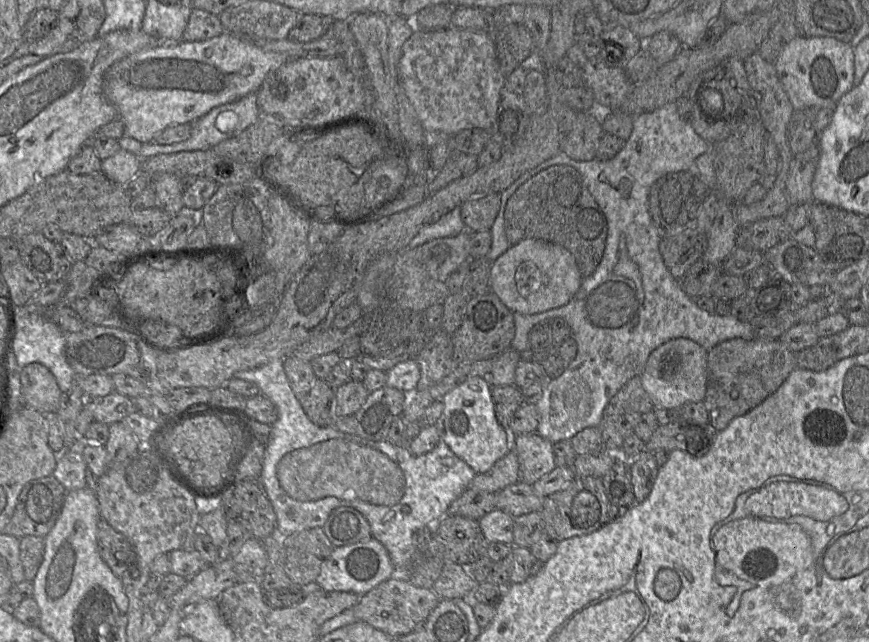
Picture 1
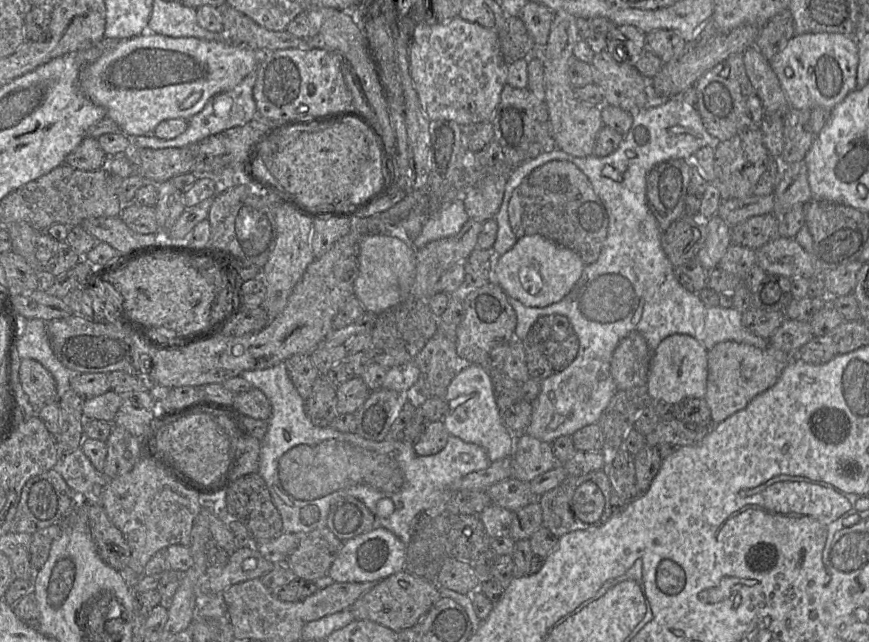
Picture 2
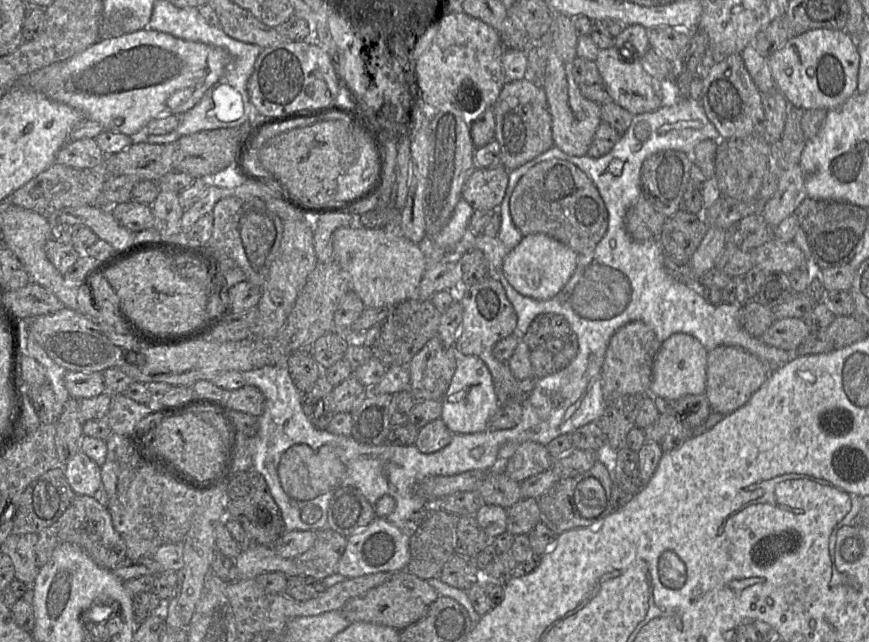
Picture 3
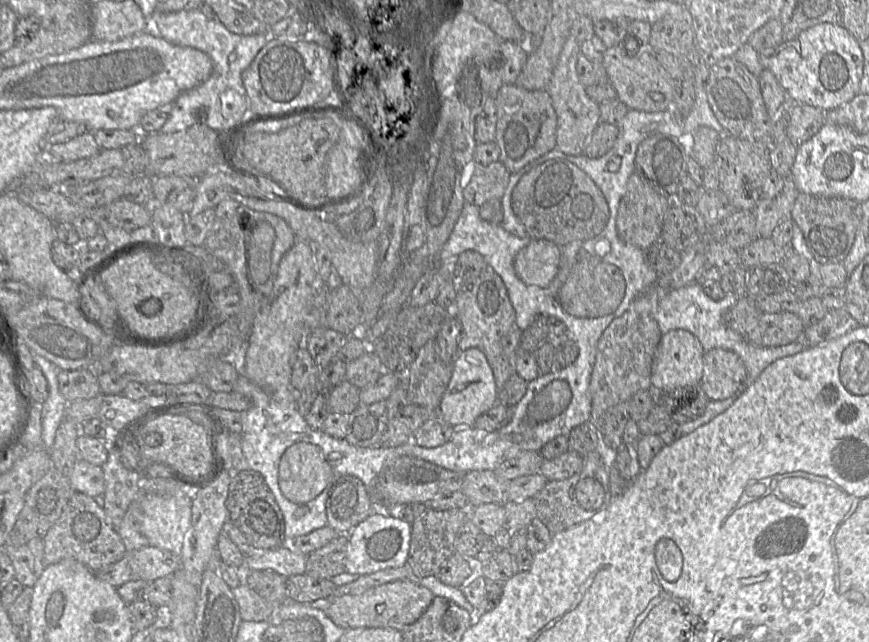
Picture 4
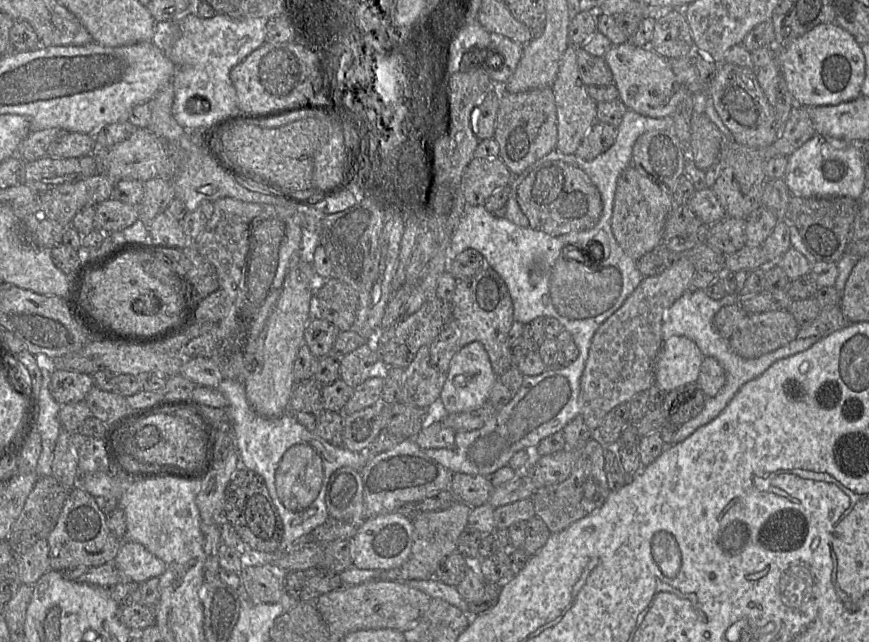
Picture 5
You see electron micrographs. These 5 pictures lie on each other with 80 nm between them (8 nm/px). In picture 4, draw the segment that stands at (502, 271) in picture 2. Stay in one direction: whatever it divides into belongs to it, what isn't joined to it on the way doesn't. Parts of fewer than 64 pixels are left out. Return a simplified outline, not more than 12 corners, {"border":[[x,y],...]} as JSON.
{"border":[[531,239],[514,257],[526,285],[546,288],[561,247]]}

